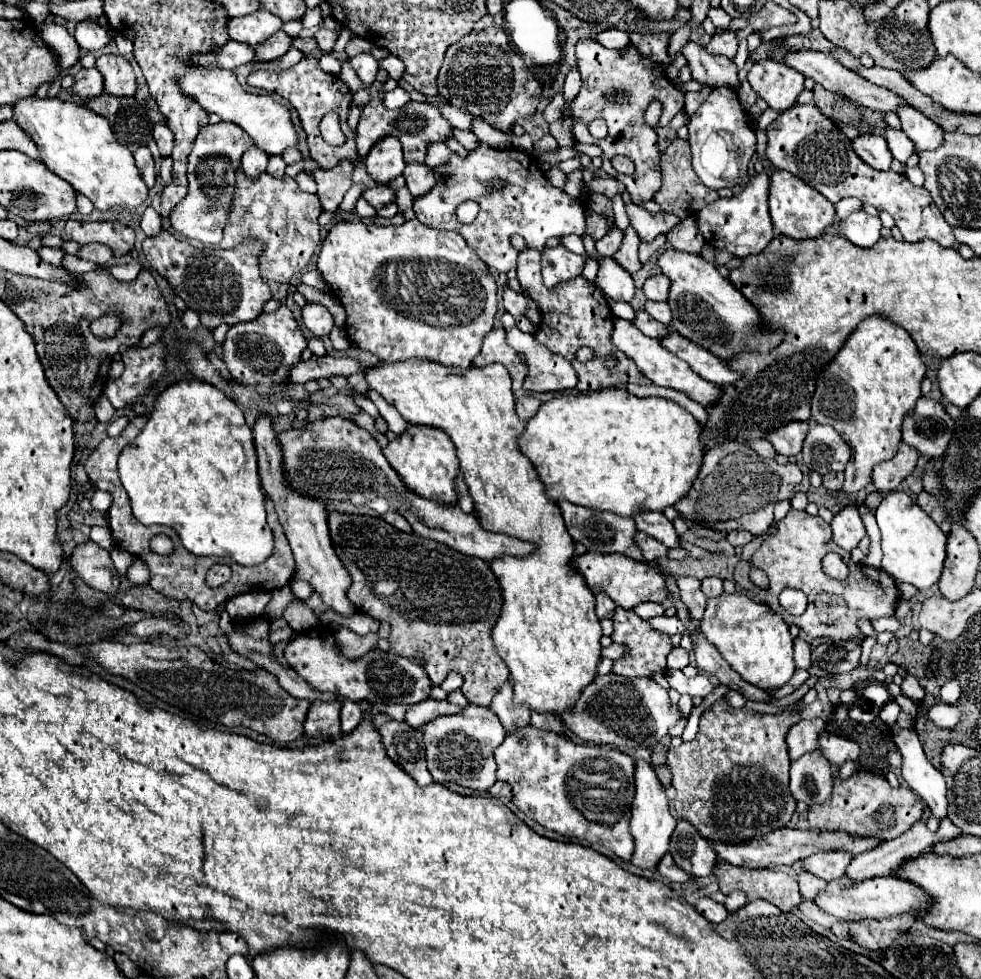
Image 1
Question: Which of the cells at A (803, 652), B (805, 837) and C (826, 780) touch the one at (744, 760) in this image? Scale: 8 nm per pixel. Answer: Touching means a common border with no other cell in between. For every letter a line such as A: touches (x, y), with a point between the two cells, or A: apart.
A: apart
B: touches (749, 838)
C: touches (788, 783)

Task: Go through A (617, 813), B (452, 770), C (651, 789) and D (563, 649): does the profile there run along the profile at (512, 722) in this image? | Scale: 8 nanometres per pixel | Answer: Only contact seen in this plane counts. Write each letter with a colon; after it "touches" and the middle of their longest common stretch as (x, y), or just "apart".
A: touches (518, 729)
B: touches (498, 718)
C: apart
D: touches (512, 696)

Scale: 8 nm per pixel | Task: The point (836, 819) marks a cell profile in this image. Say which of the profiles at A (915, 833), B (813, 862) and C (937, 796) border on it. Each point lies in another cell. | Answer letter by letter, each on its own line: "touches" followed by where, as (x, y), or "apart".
A: touches (901, 833)
B: apart
C: touches (917, 795)

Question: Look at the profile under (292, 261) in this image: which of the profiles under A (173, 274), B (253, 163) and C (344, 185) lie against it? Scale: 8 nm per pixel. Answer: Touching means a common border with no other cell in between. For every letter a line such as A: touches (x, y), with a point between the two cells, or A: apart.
A: touches (260, 255)
B: touches (250, 177)
C: touches (319, 202)

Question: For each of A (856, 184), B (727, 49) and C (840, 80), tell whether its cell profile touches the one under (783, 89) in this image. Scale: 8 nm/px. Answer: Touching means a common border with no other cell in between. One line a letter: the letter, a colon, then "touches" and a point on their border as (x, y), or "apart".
A: touches (789, 108)
B: apart
C: touches (794, 69)

